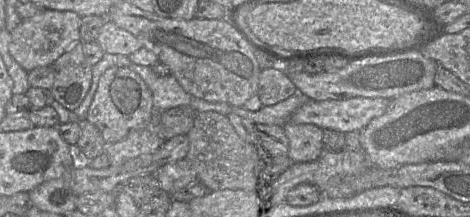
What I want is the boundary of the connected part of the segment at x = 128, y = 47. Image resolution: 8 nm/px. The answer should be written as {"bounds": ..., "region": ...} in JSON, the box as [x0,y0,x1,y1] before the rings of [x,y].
{"bounds":[96,20,143,56],"region":[[[108,20],[102,26],[96,42],[105,53],[129,56],[143,47],[143,43],[130,32]]]}

